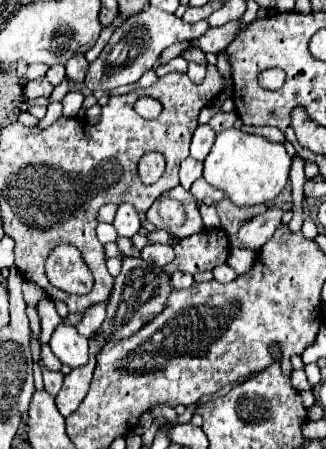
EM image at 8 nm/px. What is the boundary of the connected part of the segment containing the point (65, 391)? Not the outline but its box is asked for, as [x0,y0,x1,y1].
[56,337,104,417]

